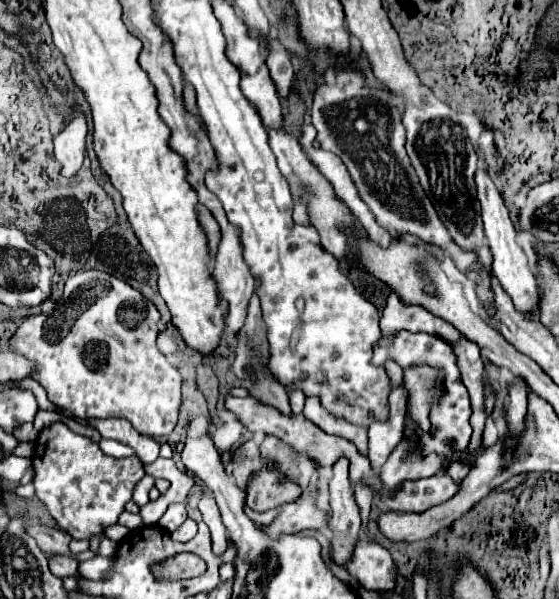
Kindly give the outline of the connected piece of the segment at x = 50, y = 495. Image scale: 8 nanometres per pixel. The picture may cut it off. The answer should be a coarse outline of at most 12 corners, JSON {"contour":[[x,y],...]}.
{"contour":[[57,421],[33,451],[35,497],[73,539],[115,525],[145,475]]}

